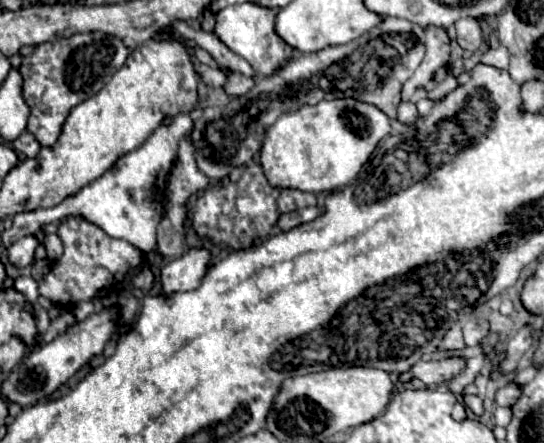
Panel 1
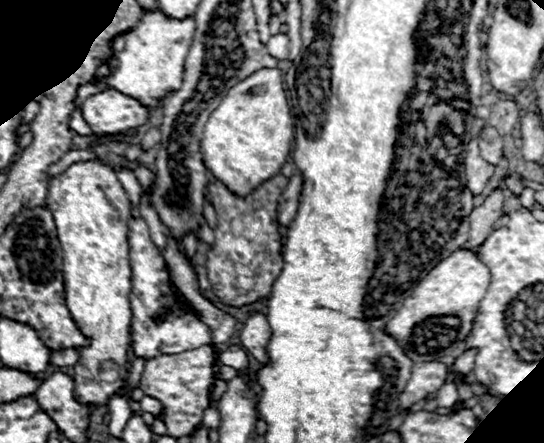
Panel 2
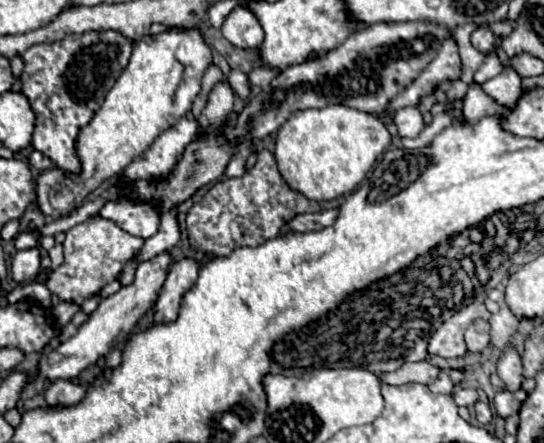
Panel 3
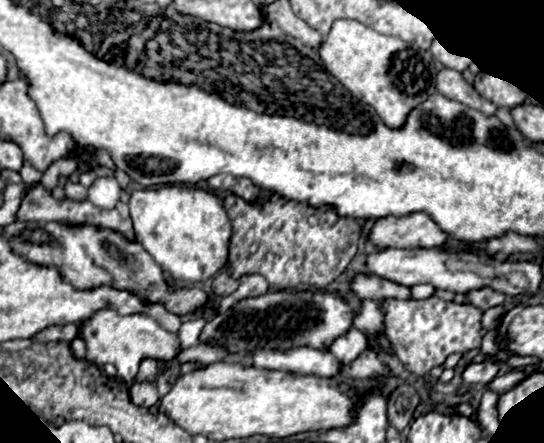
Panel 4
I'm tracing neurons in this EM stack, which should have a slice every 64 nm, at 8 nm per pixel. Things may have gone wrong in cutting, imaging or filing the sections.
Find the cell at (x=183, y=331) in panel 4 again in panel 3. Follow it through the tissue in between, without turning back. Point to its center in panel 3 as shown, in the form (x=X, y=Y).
(x=238, y=81)

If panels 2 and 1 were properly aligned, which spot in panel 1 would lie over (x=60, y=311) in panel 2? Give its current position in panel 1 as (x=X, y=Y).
(x=61, y=120)

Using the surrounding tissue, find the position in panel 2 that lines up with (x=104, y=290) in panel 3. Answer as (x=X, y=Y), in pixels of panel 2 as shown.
(x=214, y=395)

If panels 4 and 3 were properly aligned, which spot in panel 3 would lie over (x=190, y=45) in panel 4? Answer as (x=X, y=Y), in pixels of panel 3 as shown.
(x=444, y=282)

